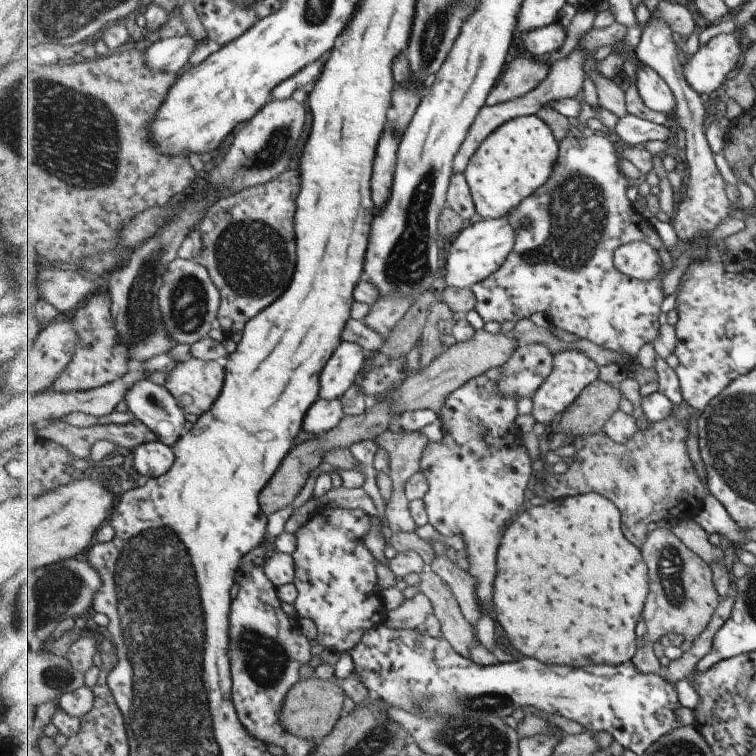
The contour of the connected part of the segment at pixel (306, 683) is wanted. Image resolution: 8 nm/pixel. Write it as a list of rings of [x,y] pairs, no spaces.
[[[316,676],[311,679],[301,679],[289,692],[285,699],[284,709],[280,714],[280,723],[285,730],[296,737],[319,743],[336,728],[336,724],[343,717],[343,702],[346,692],[335,677],[321,680]]]

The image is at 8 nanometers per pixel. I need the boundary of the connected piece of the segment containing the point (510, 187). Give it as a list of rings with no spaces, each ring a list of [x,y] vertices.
[[[537,115],[520,116],[501,125],[481,144],[464,172],[476,204],[476,212],[484,219],[507,217],[549,180],[559,158],[560,143],[555,140],[552,127]]]

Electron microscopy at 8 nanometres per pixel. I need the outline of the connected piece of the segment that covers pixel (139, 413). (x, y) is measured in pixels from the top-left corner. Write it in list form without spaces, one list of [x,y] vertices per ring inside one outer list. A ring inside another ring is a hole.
[[[141,379],[127,391],[124,400],[136,418],[153,429],[158,440],[171,448],[185,433],[185,412],[164,385]]]

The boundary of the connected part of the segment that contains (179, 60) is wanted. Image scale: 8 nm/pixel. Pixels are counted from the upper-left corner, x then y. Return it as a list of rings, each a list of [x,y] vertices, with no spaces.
[[[188,35],[158,40],[146,49],[145,64],[155,72],[179,72],[200,42]]]

